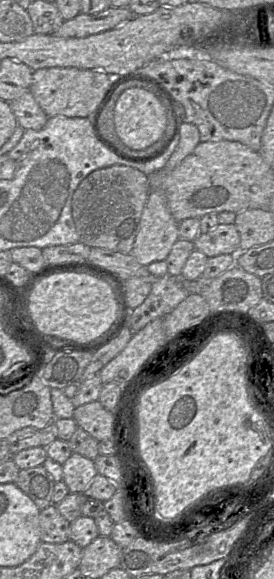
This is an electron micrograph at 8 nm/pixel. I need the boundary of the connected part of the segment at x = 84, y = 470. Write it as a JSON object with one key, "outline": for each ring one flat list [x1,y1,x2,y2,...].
{"outline":[[73,452,62,465,63,481,70,493,83,493,97,475,93,460]]}

